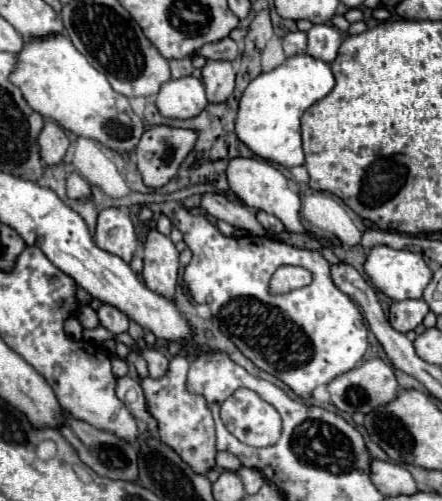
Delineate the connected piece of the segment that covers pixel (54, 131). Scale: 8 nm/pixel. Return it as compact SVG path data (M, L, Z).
M46 122L40 136L38 136L38 146L40 146L40 156L44 164L60 164L66 150L68 150L68 136L56 122Z

